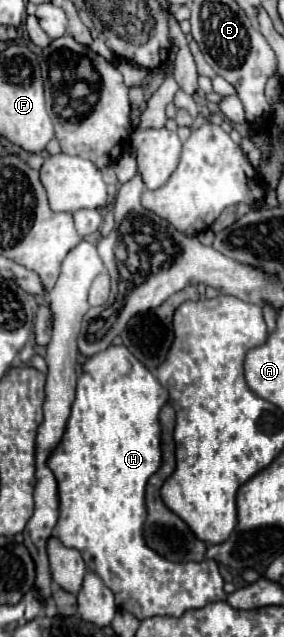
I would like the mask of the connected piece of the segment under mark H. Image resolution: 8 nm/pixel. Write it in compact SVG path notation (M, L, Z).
M110 346L98 354L94 354L92 358L86 360L84 368L82 368L82 376L78 378L78 386L76 386L76 400L72 404L72 412L70 412L70 420L66 426L66 432L60 440L60 444L54 448L54 452L48 458L48 468L54 472L56 480L58 480L58 496L60 496L60 518L58 524L54 528L54 536L68 548L76 548L82 558L86 560L86 566L90 572L98 574L102 578L102 582L114 592L116 596L116 606L120 610L130 612L132 616L136 616L138 620L150 618L150 616L182 616L186 610L194 610L194 608L204 608L210 602L218 602L218 600L226 600L226 592L224 592L224 580L218 572L218 566L214 560L202 560L202 562L170 562L164 556L160 556L156 550L152 550L146 544L144 538L144 522L146 522L146 502L144 502L144 494L146 494L146 482L148 478L160 468L160 460L162 460L162 450L160 450L160 420L158 414L162 410L162 406L168 402L168 392L166 388L160 386L160 382L150 374L148 368L144 368L124 346Z

